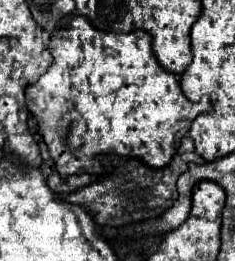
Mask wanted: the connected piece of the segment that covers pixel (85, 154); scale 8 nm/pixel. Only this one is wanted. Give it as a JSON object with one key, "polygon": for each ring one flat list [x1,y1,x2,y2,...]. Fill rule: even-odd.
{"polygon":[[80,16,62,18,60,28,50,38,54,64,46,74,42,74,34,84,26,88,26,104,30,114,40,124,40,134,50,150,60,176,70,176,78,172,100,174,102,166,96,154,116,152,124,158,140,158,154,168,166,166,182,136,188,134,190,122,204,110,210,110,210,102,194,104,188,102,180,90,178,76,160,66,154,50,151,36,144,30,135,30,128,34,112,34,94,28,88,20]]}

